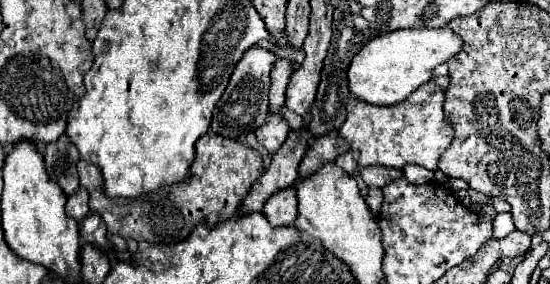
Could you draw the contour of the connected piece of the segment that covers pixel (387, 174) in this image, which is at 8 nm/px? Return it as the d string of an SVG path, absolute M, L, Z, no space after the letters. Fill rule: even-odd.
M369 166L369 168L361 168L361 178L365 180L367 186L375 186L375 188L383 188L389 182L397 180L403 176L403 172L399 168L381 168L381 166Z

